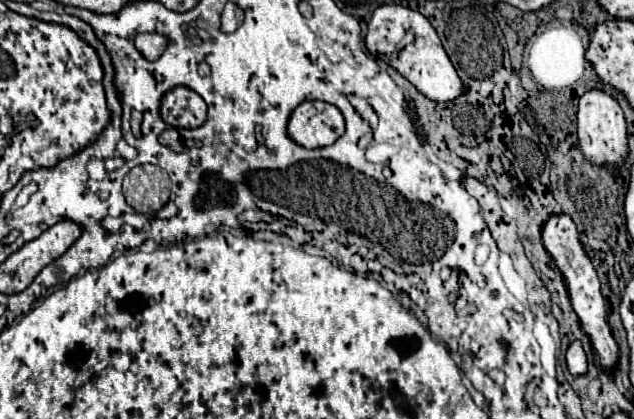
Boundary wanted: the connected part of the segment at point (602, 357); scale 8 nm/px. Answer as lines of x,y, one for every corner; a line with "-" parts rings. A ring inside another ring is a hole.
556,214
552,216
544,230
542,230
542,240
544,240
544,246
548,250
548,254
554,258
554,262
558,264
560,272
564,274
564,280
566,280
566,286
568,286
568,294
570,294
570,302
572,302
572,308
574,312
578,314
580,322
582,322
582,328
584,332
590,336
592,340
592,346
596,350
596,356
598,356
598,364
604,368
604,370
612,370
618,362
618,344
614,342
612,334
610,334
610,326
606,322
606,306
604,306
604,298
600,294
600,280
598,280
598,274
592,266
592,260
586,256
582,244
580,244
580,234
576,230
576,224
574,220
568,216
568,214

